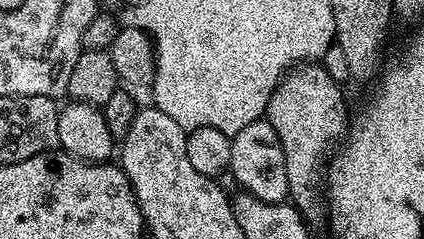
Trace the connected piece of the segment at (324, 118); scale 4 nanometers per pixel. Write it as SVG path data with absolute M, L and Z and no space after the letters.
M308 62L289 71L274 90L266 113L268 124L274 126L274 134L278 134L282 142L288 196L308 222L322 216L326 161L341 143L350 123L350 111L344 105L343 90L336 85L335 78L320 66L319 63Z

